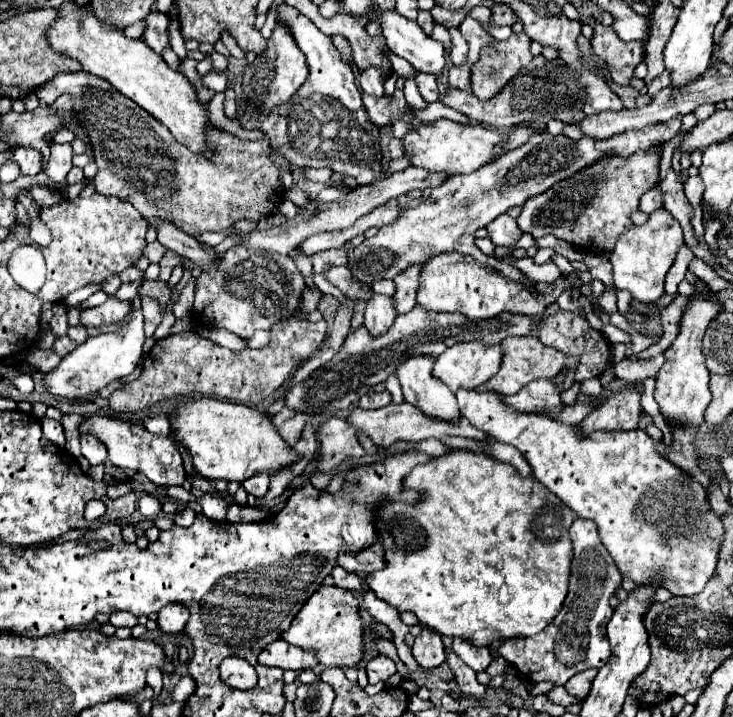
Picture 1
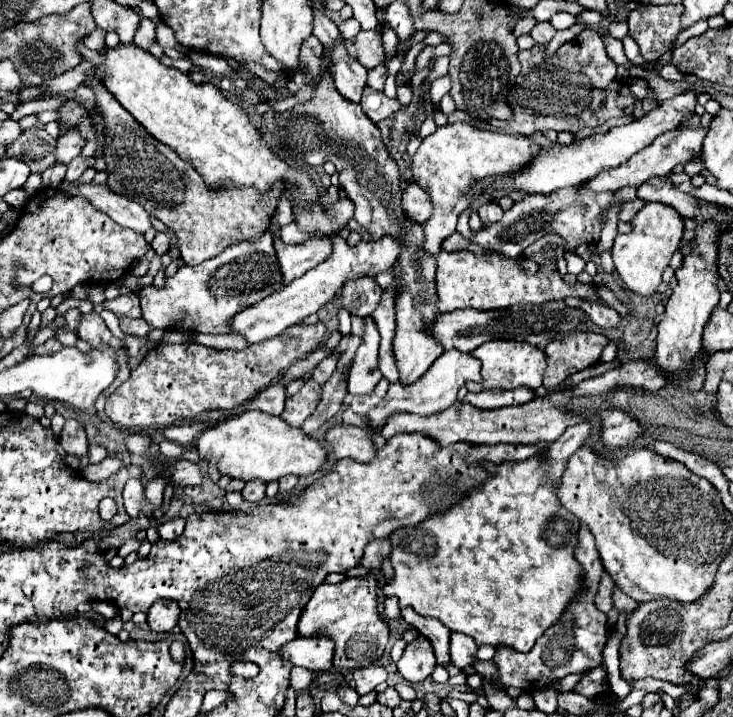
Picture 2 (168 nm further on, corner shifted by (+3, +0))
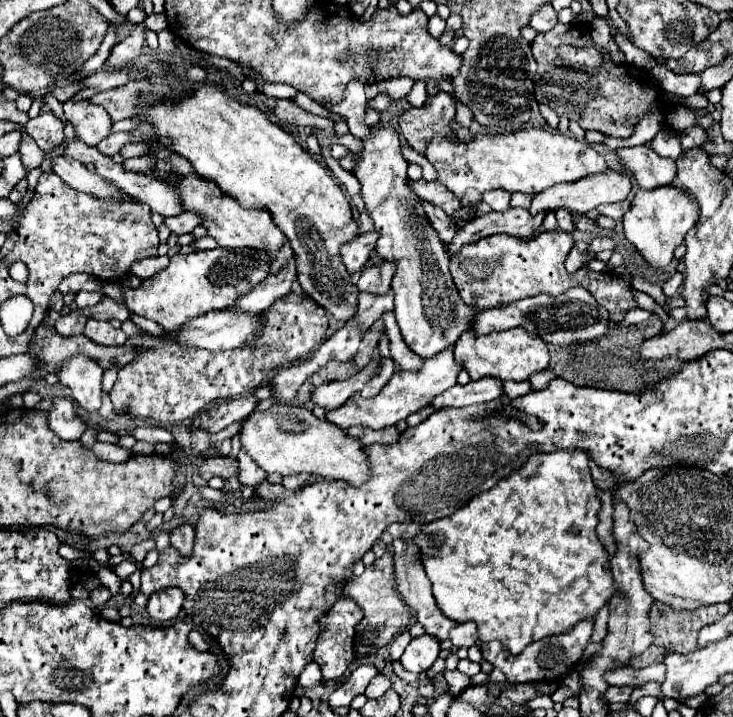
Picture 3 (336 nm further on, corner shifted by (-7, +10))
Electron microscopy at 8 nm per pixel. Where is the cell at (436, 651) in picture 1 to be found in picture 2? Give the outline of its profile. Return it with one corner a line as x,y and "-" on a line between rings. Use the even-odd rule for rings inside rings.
418,635
412,643
408,643
402,659
396,665
398,665
400,675
406,681
410,681
410,683
424,681
428,675
432,675
432,671
436,667
432,643
424,635

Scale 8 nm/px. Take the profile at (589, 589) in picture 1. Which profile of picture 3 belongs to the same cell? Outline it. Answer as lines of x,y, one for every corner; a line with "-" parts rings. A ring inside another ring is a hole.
582,621
582,623
578,623
570,633
566,633
566,635
548,637
548,639
536,641
536,643
530,643
520,655
506,653
506,649
502,649
498,641
494,641
494,643
482,643
482,645
480,645
480,651
482,651
482,657
484,657
486,661
490,661
494,667
498,667
498,669
506,675
506,679
508,679
510,683
558,681
558,679
562,679
562,677
574,667
574,663
582,657
582,651
584,651
584,647
586,647
588,641
590,641
592,627
594,627
594,621

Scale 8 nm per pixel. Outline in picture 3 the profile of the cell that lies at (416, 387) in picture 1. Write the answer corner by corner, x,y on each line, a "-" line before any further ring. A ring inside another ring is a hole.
388,125
378,129
372,127
370,137
364,141
364,151
358,155
354,175
362,183
362,199
374,219
376,231
380,233
376,253
382,259
398,261
392,291
396,295
394,315
402,337
414,353
428,359
454,345
462,331
470,329
478,311
474,307
466,307
462,301
450,277
450,257
446,253
446,245
430,227
418,195
414,195
406,185
406,169
408,163
400,155
398,133

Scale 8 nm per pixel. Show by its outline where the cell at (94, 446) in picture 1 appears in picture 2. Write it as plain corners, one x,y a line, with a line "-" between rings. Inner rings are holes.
68,419
64,429
62,429
62,441
60,441
62,449
68,453
68,455
76,455
76,457
84,457
88,455
88,437
86,437
86,431
84,427
76,421
76,419

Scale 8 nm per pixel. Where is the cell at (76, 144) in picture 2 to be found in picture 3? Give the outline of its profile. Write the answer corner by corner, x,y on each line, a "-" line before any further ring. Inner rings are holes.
68,99
62,103
66,123
70,123
78,139
86,145
98,145
112,133
112,119
102,109
102,105
94,105
88,99

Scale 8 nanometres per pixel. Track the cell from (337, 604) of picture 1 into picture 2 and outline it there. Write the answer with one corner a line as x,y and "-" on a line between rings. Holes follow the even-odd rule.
372,575
346,579
338,585
322,583
312,593
308,607
304,607
298,621
298,637
326,635
336,643
334,667
336,669
360,669
374,665
388,643
388,625
377,611
377,580

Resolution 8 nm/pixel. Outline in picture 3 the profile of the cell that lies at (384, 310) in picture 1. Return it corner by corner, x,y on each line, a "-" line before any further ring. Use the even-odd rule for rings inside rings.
378,349
372,355
372,361
358,371
354,377
344,379
344,381
330,381
330,383
322,383
312,391
312,403
324,407
324,409
338,409
346,399
350,399
356,391
362,391
364,383
376,373
378,367
378,359
380,353

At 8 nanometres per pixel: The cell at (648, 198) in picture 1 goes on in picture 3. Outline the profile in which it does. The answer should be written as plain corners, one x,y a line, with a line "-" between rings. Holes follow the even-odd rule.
622,201
622,203
610,203
610,205
600,205
596,211
604,217
610,219
622,219
624,213
630,209
630,201

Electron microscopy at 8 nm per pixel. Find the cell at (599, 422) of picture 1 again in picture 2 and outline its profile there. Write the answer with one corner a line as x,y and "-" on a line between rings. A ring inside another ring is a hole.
590,423
568,427
542,457
534,455
526,461
504,461
502,465
484,461
482,467
494,473
468,497
418,525
396,529
390,535
394,577
382,585
384,597
398,597
400,609
412,607
424,617
440,619
450,631
474,637
478,645
506,645
516,651
530,651
534,641
556,623
580,589
582,567
574,559
580,519
564,509
554,491
566,459
584,445
590,431

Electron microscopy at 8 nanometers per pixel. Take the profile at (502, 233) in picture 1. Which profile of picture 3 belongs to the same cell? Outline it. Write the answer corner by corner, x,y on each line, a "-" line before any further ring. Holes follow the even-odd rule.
494,189
482,195
482,201
488,203
494,211
506,211
510,207
510,193
502,189

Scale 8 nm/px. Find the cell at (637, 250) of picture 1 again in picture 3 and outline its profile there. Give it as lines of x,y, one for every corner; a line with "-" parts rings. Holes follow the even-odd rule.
662,185
658,189
638,189
632,199
628,213
624,215
624,235
626,239
642,253
642,257
654,267
666,267
672,257
674,249
684,241
684,235
696,225
698,221
698,203
690,197
690,193
682,187

